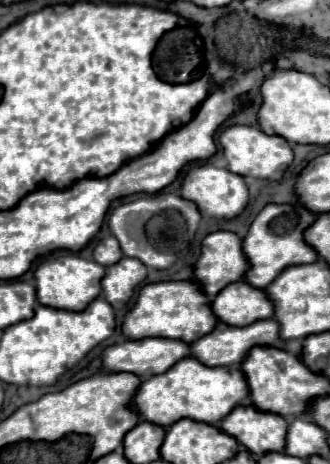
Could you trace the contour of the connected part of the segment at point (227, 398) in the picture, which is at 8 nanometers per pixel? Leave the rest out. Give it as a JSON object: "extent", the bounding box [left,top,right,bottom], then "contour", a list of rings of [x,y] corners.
{"extent":[130,357,248,427],"contour":[[[184,357],[174,363],[166,373],[144,379],[132,397],[130,409],[136,411],[142,419],[170,427],[180,419],[194,419],[208,425],[218,425],[238,403],[248,397],[248,385],[238,367],[206,367],[194,357]]]}

